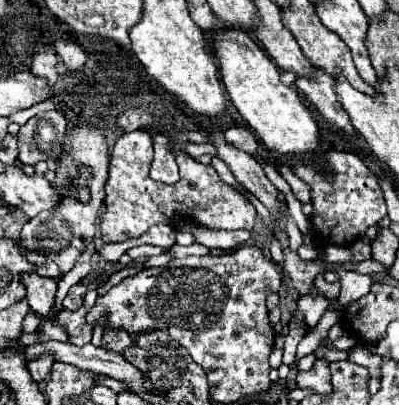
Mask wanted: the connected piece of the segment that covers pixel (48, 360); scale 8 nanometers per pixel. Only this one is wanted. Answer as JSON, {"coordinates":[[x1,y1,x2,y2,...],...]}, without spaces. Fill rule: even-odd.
{"coordinates":[[43,354,43,356,35,358,35,360,29,360,27,368,29,368,31,378,35,382,43,382,51,372,51,364,53,364,53,356,49,356,49,354]]}

